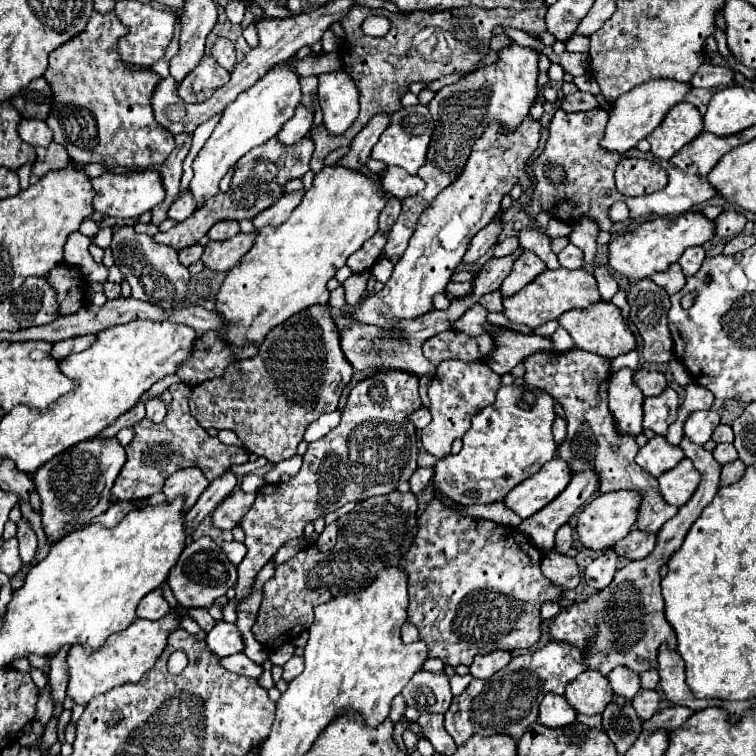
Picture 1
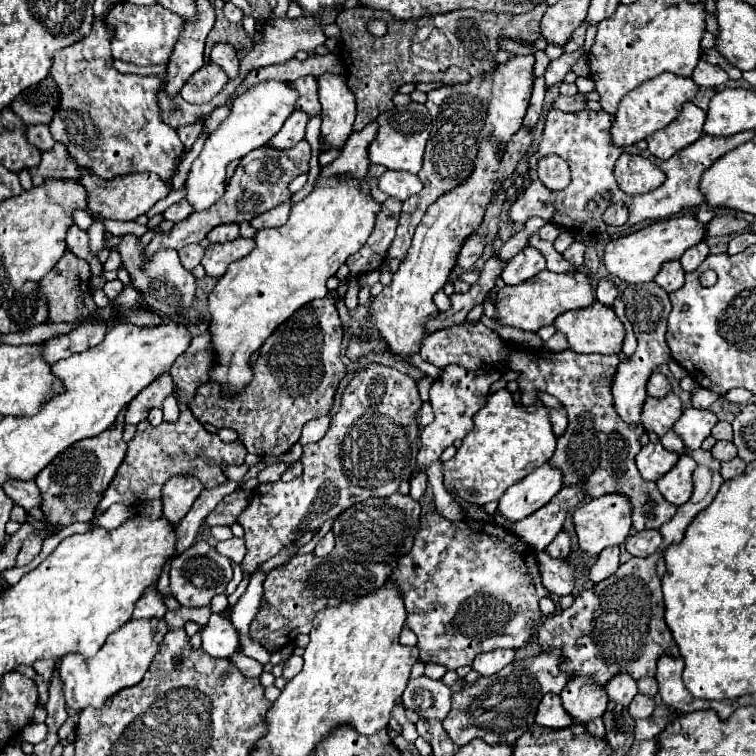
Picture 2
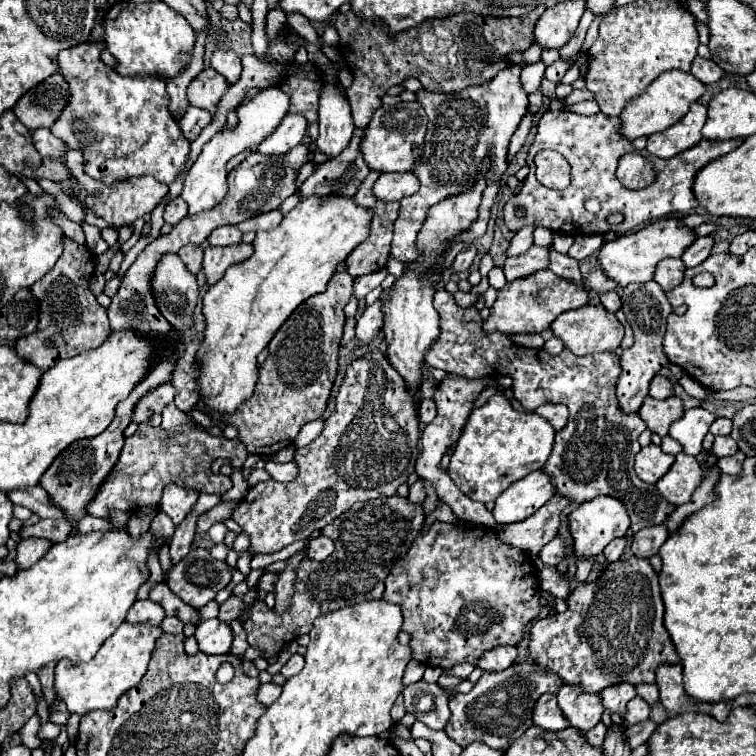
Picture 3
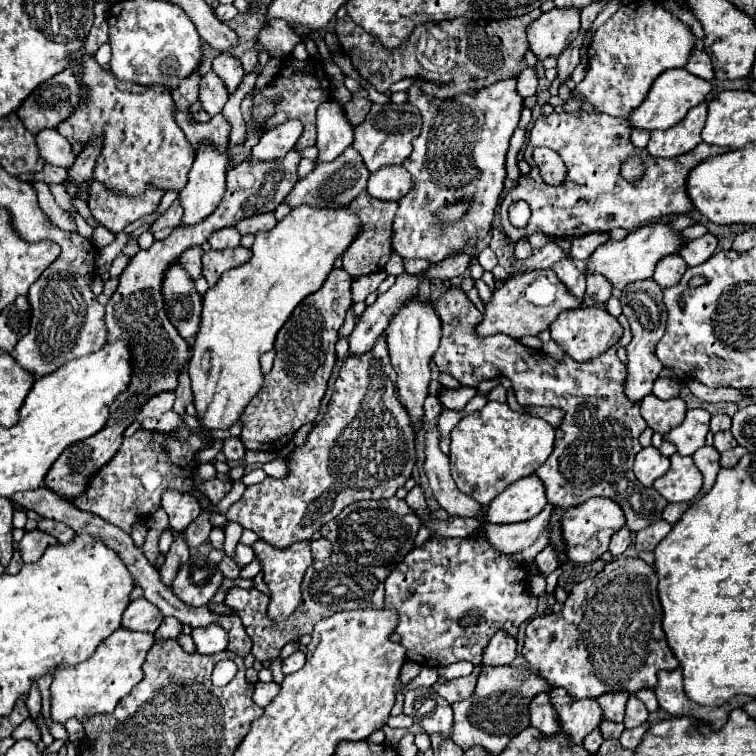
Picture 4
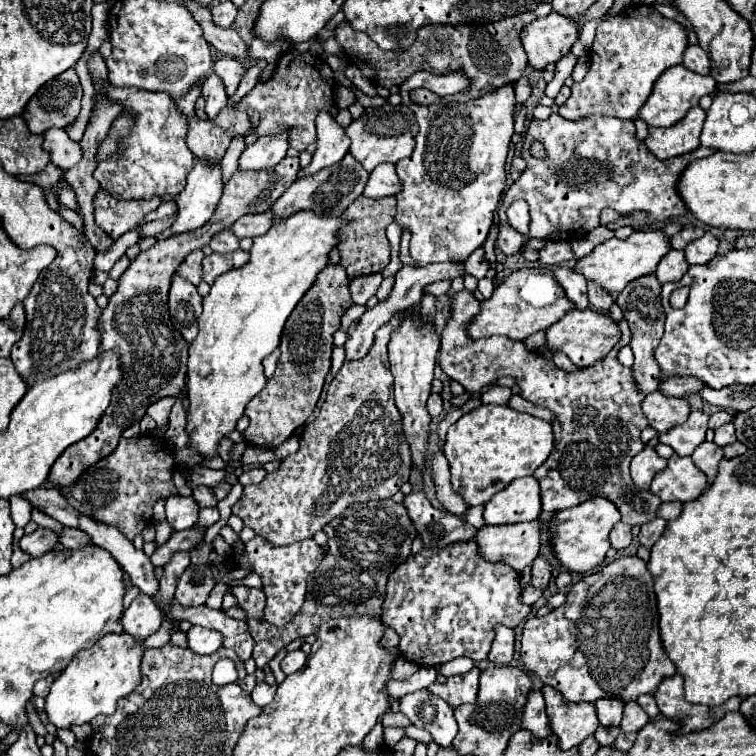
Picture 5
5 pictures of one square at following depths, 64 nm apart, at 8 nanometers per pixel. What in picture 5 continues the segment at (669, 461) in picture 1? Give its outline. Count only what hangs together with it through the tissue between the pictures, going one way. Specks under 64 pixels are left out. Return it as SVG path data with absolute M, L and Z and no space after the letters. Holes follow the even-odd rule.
M644 448L642 452L638 452L634 458L632 458L632 464L630 464L630 476L632 476L632 482L640 488L640 490L648 490L650 486L650 480L654 478L656 472L664 470L666 468L666 458L660 458L654 448Z

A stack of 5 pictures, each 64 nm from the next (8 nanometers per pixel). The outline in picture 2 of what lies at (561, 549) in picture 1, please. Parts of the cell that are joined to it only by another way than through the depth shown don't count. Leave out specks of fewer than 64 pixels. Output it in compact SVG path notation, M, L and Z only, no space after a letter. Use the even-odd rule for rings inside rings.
M560 532L546 548L544 552L550 556L550 558L568 558L570 554L570 536L566 532Z

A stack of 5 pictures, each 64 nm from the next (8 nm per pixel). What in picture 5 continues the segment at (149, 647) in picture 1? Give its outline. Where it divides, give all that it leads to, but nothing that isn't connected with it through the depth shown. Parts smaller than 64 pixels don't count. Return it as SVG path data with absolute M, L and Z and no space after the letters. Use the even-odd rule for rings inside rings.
M106 634L92 648L80 650L68 668L54 680L46 696L48 722L56 728L72 728L76 724L92 722L100 714L112 714L120 698L126 698L140 684L140 660L144 648L142 640L128 634Z

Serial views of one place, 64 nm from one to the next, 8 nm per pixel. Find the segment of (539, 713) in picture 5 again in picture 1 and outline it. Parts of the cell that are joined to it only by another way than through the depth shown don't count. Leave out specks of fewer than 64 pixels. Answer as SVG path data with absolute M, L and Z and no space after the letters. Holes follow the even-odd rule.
M546 694L544 700L540 702L540 714L538 714L538 722L542 726L548 728L560 728L560 726L568 726L576 720L576 712L572 712L572 708L568 708L568 702L558 696L558 694Z

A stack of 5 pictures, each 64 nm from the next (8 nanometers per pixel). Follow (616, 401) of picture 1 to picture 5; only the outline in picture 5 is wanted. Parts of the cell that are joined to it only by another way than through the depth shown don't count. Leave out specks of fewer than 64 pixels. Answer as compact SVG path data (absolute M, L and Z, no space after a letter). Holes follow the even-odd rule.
M648 274L632 280L616 298L616 304L622 308L624 318L632 332L630 348L634 352L634 366L632 366L634 380L636 384L640 384L640 390L646 394L658 390L660 384L660 366L654 358L654 350L664 332L664 308L660 302L660 292L662 292L662 284L656 280L656 274Z

